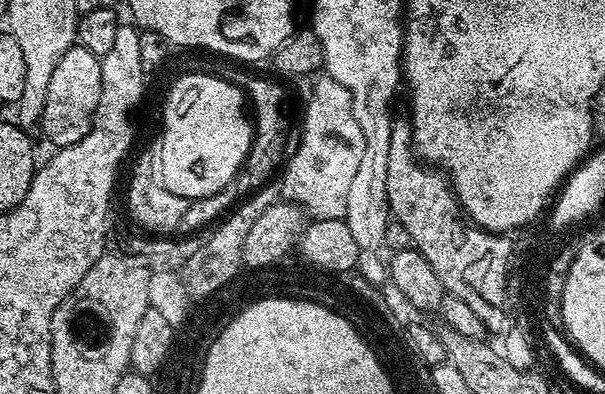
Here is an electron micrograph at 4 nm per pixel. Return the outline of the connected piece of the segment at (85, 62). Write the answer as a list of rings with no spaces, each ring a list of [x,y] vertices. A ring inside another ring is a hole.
[[[80,45],[67,49],[67,53],[63,53],[63,61],[59,61],[59,65],[55,65],[51,85],[47,85],[47,105],[43,109],[43,117],[39,124],[40,130],[45,130],[46,137],[54,143],[52,145],[54,148],[60,149],[75,145],[79,141],[83,141],[83,137],[87,137],[87,133],[93,130],[93,120],[97,117],[100,92],[101,60],[99,56]]]

